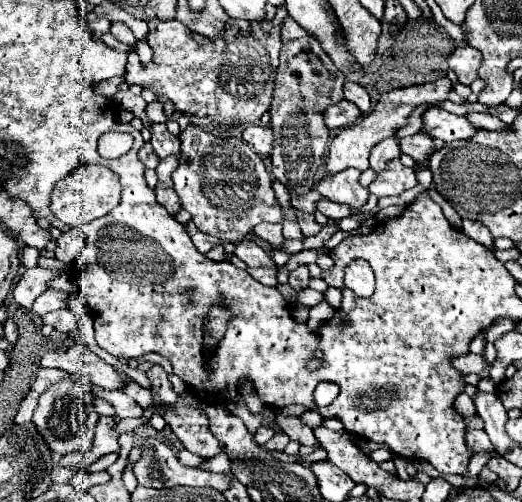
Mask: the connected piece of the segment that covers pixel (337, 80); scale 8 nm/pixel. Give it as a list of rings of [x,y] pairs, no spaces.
[[[302,37],[282,45],[280,65],[274,79],[274,99],[270,107],[270,123],[274,131],[272,171],[274,177],[292,193],[304,195],[314,189],[318,167],[328,143],[328,127],[324,125],[324,111],[328,105],[344,99],[342,85],[346,79],[326,59],[320,43],[314,37]]]

